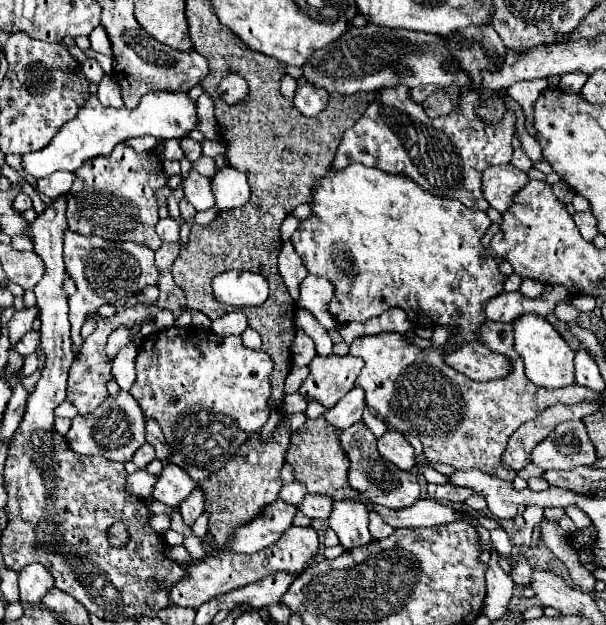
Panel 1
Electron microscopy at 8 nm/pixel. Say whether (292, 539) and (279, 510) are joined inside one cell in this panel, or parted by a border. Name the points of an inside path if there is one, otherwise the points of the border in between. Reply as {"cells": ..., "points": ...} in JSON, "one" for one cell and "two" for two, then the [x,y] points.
{"cells":"two","points":[[226,549],[234,553],[259,553],[260,551],[267,550],[274,543],[279,542],[280,537],[293,524]]}

